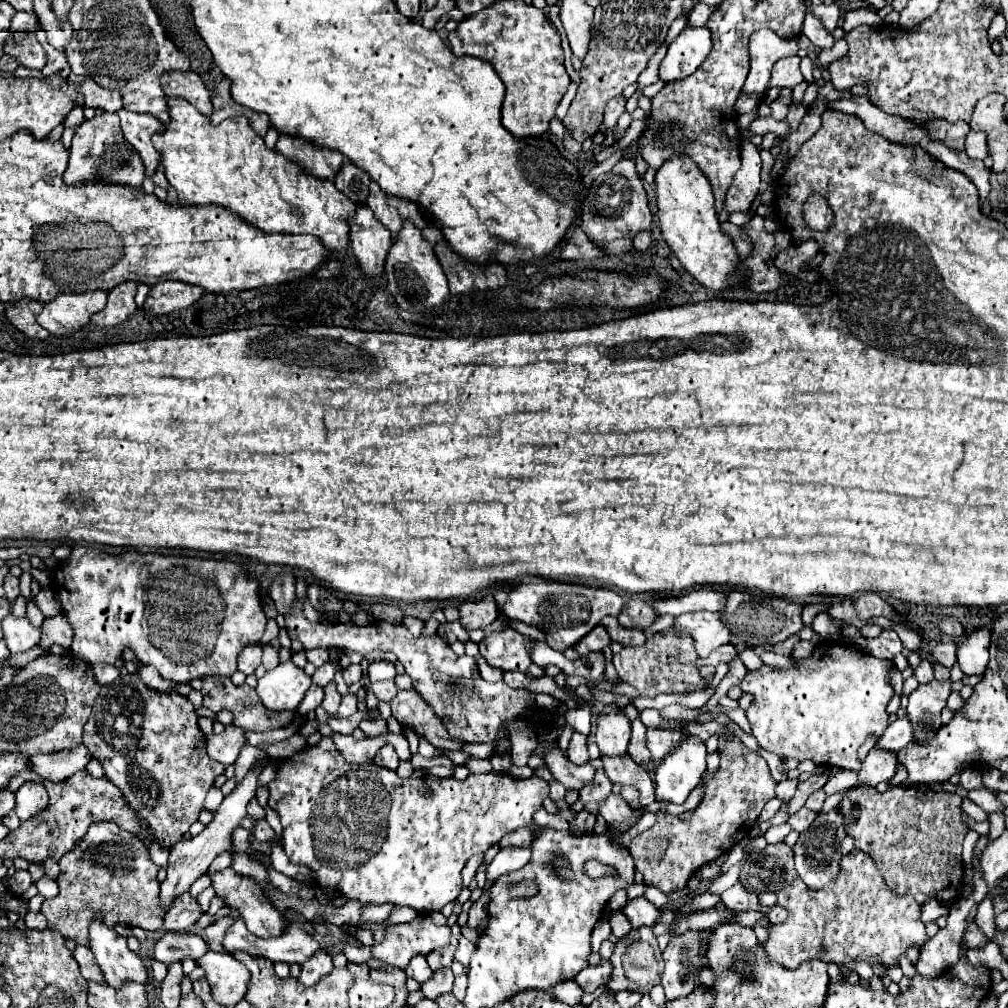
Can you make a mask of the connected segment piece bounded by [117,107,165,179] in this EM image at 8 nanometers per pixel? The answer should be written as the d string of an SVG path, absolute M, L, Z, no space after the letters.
M125 107L121 111L117 111L117 115L121 117L123 137L139 151L139 155L145 163L145 175L151 179L155 175L157 167L161 165L161 155L157 153L151 137L155 133L163 133L165 125L159 119L153 119L153 115L133 113Z

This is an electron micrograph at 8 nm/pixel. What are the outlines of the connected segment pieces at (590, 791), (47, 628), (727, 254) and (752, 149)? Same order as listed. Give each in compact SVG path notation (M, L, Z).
M599 767L593 783L589 783L589 787L583 787L579 791L579 799L583 803L591 803L591 801L601 803L601 801L605 801L609 797L609 793L611 793L611 781L607 779L603 767Z
M59 613L57 617L51 617L51 619L45 619L43 627L41 627L41 643L37 647L41 649L49 649L51 645L59 643L63 647L69 647L73 639L73 629L69 627L67 619L63 613Z
M673 155L669 161L665 161L659 167L659 171L655 175L655 185L657 185L657 209L659 209L657 215L659 215L661 233L663 233L663 239L667 241L667 245L671 247L671 251L681 261L681 265L701 285L705 285L713 291L721 291L729 285L737 285L741 281L741 271L737 269L739 255L737 255L731 239L727 235L723 235L719 229L719 219L715 213L715 207L713 207L713 193L711 193L709 181L705 179L705 175L697 167L697 163L693 163L693 159L689 155Z
M744 140L741 145L741 169L737 171L727 197L725 197L725 211L749 211L760 185L760 168L762 162L757 147Z

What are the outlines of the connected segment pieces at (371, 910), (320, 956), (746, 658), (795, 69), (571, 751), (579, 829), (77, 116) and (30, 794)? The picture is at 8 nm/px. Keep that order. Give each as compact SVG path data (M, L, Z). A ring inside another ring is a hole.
M367 905L365 909L363 909L363 919L361 921L385 921L385 919L389 919L389 915L391 915L391 911L395 909L395 905Z
M319 951L319 953L315 953L313 957L309 957L309 959L301 965L299 981L301 981L303 985L307 985L307 987L309 987L309 985L315 985L321 977L329 975L333 969L334 965L331 955L325 953L325 951Z
M745 649L742 651L740 653L740 659L743 661L748 671L757 670L763 665L763 662L759 656L750 649Z
M789 57L789 59L780 59L773 67L769 88L789 88L792 89L803 81L803 75L799 71L799 57Z
M573 733L571 737L571 743L569 743L569 749L567 749L567 757L575 763L575 765L585 765L589 761L589 755L587 755L587 737L581 735L581 733Z
M583 809L583 811L577 815L577 819L571 821L573 833L579 833L579 835L591 833L591 831L593 831L593 825L595 825L595 819L597 819L597 815L591 815L591 813L587 813L587 811Z
M75 107L75 109L67 115L67 119L63 121L63 127L65 127L65 129L75 129L75 127L79 127L83 121L85 121L85 117L83 117L83 107Z
M27 781L23 783L17 793L15 793L15 813L19 815L21 821L33 817L37 811L43 811L47 807L47 801L49 801L49 795L45 791L45 787L41 783L33 783L33 781Z

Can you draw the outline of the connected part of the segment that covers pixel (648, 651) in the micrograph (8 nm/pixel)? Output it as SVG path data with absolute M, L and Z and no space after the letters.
M675 629L655 633L643 647L625 647L621 653L613 655L613 665L621 681L633 685L641 697L655 697L659 693L693 693L707 689L709 681L699 673L695 661L697 651L693 645L693 637Z

